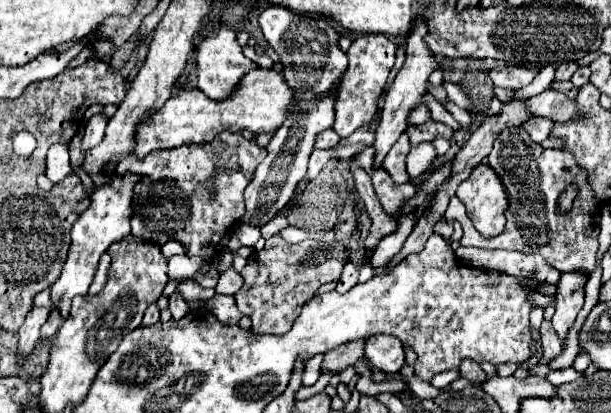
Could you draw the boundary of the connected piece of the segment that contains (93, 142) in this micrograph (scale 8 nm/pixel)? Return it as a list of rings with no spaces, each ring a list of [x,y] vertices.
[[[97,114],[87,122],[83,138],[81,138],[81,152],[87,152],[87,150],[95,148],[103,140],[105,126],[107,126],[107,118],[103,114]]]

